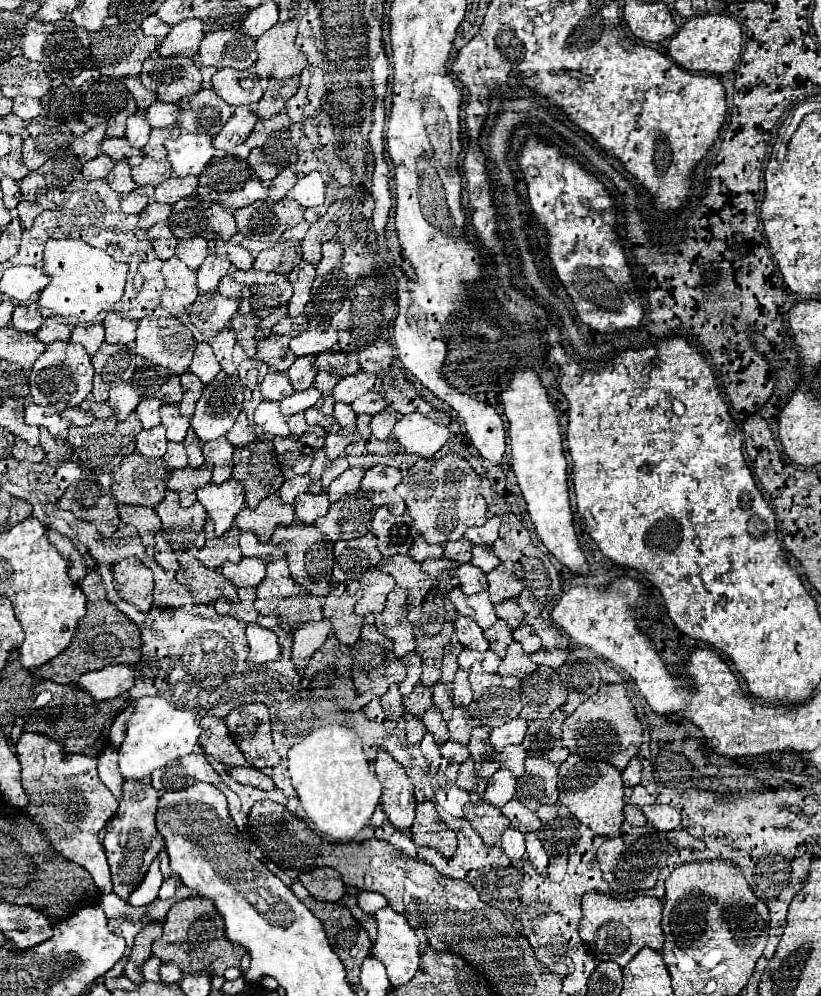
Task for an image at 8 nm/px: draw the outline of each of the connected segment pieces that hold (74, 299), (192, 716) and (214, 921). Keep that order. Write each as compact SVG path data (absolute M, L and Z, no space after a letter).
M49 238L43 252L43 272L55 280L55 308L71 310L83 316L95 316L109 310L123 296L127 278L127 264L115 262L107 252L97 250L81 240L53 240Z
M143 696L133 702L133 714L127 720L125 740L119 746L119 774L125 780L141 780L151 776L157 768L167 766L167 762L177 760L185 754L201 752L197 738L201 734L199 718L195 712L175 708L165 698Z
M185 898L177 902L163 922L163 936L153 944L153 954L161 962L177 964L185 974L213 974L223 976L223 972L231 966L239 968L241 956L245 948L233 946L223 932L223 920L219 914L215 914L213 904L207 898Z

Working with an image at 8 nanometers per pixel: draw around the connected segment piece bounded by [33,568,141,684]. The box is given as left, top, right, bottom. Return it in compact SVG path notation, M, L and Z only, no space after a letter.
M95 568L87 572L87 576L79 582L79 588L87 596L87 614L79 620L79 628L71 644L59 656L49 660L43 668L35 668L33 674L37 678L49 678L57 684L69 684L75 682L83 672L99 670L109 664L135 664L139 660L139 628L107 600L107 594L103 592L103 582L99 580Z

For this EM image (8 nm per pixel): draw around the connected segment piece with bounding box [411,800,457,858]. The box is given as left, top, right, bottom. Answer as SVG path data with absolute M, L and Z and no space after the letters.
M429 800L417 804L417 816L411 828L411 838L417 846L435 848L445 858L451 858L457 850L457 838L453 830L445 826L445 822L435 812L433 802Z

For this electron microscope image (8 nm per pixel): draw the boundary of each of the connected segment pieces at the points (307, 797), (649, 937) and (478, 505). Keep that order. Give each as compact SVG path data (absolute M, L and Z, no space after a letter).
M327 724L301 740L301 746L293 746L287 754L291 784L301 800L311 828L333 844L345 844L361 832L381 798L381 784L373 772L373 764L365 758L359 736L341 726Z
M587 892L581 902L583 916L579 924L579 934L587 946L587 950L599 960L613 960L621 968L633 960L633 956L641 948L661 950L665 942L665 934L661 930L663 904L657 898L637 896L633 900L615 900L607 894Z
M447 454L439 460L419 460L405 474L397 486L397 494L405 500L407 512L415 522L419 534L427 544L445 544L459 540L471 526L485 524L487 504L479 492L479 476L469 462L457 454Z

